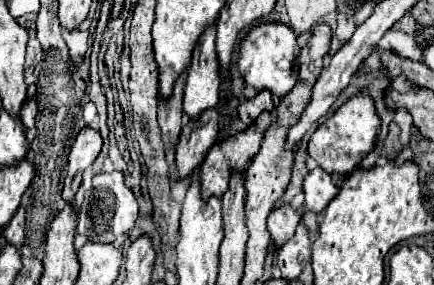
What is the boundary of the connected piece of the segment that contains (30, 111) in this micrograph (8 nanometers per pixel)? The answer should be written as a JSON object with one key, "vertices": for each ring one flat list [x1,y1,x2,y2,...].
{"vertices":[[28,86,28,96,22,104,20,110,20,120,26,128,34,128,34,120,36,120,36,112,38,112,38,104,36,104,36,86]]}

